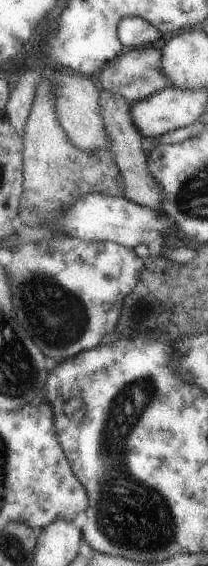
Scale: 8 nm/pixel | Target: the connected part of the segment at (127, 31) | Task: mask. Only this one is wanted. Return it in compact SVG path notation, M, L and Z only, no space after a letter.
M125 16L116 26L116 36L125 50L150 46L154 40L160 38L160 33L143 18Z

